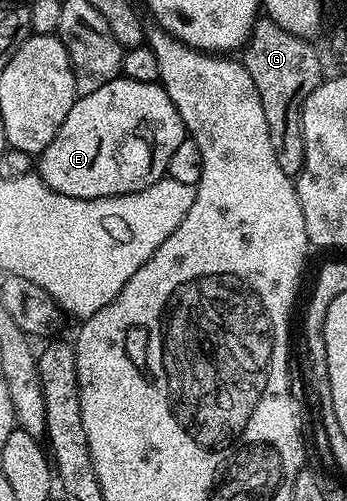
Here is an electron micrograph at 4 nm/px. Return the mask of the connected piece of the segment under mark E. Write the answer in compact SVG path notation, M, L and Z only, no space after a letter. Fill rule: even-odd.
M121 77L102 85L102 89L94 89L94 93L77 98L70 113L66 113L66 121L62 121L54 141L50 141L38 157L38 174L50 189L66 197L101 199L138 193L165 178L170 157L185 137L182 117L159 82L143 83Z

